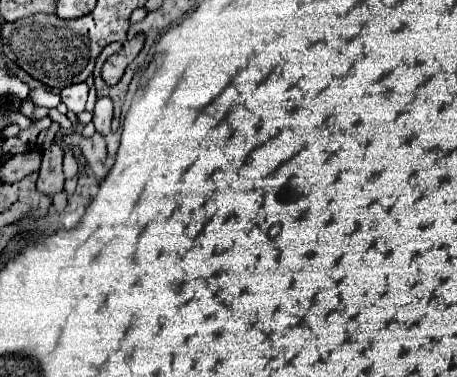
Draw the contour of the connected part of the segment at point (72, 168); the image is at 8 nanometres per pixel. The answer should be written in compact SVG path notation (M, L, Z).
M67 150L67 152L65 152L65 162L63 162L63 174L65 174L67 180L71 180L71 178L77 176L77 172L79 172L79 164L77 164L73 152Z

